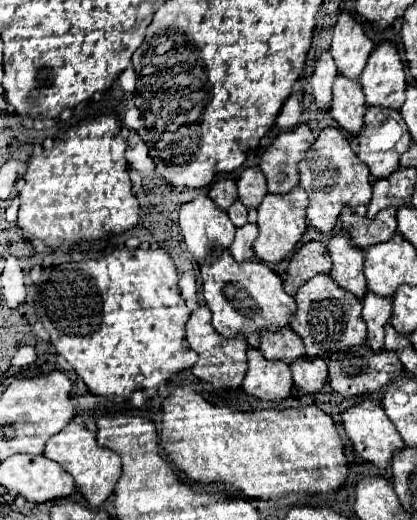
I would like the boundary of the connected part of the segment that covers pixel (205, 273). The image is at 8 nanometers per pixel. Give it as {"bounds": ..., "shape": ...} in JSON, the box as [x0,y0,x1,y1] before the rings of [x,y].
{"bounds":[200,249,294,337],"shape":[[[212,249],[204,263],[200,263],[202,275],[202,293],[204,301],[212,311],[214,329],[232,337],[244,333],[246,337],[258,335],[262,329],[280,329],[288,325],[288,317],[294,313],[294,299],[284,291],[282,279],[268,269],[262,261],[234,261],[228,249]]]}

